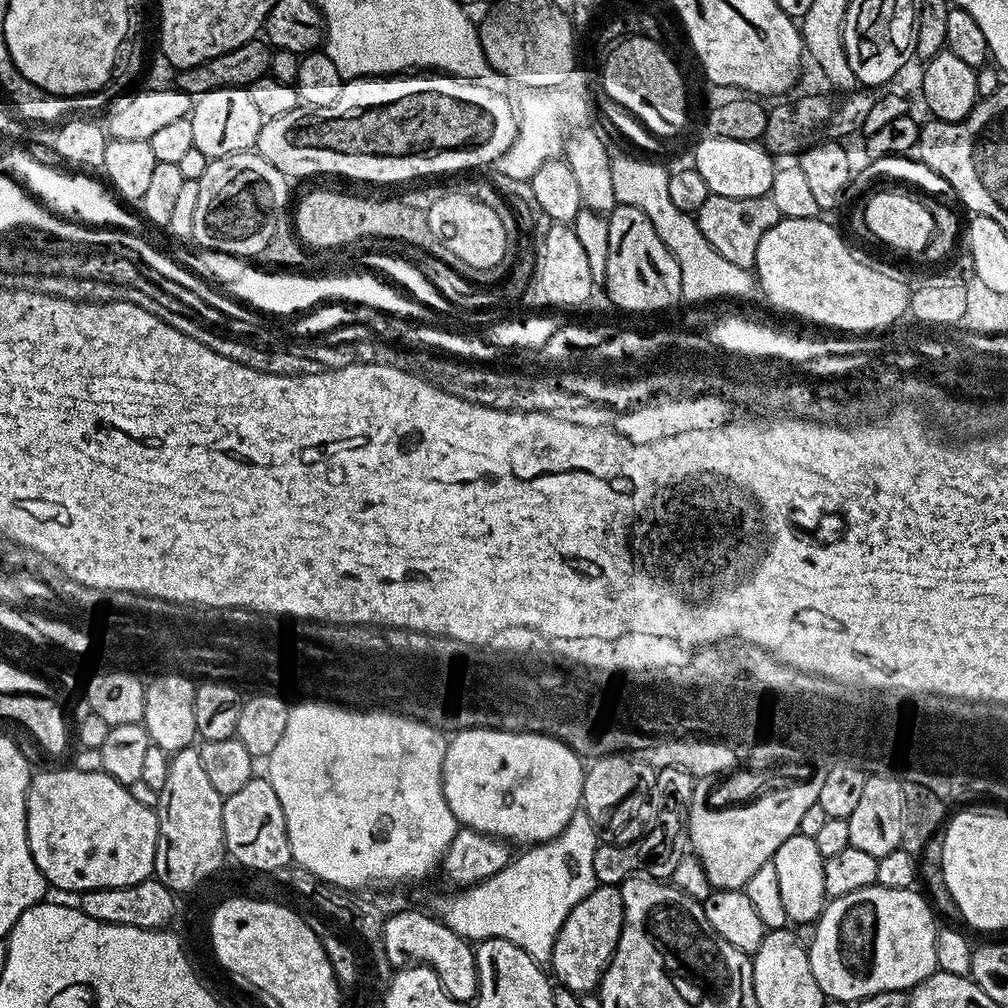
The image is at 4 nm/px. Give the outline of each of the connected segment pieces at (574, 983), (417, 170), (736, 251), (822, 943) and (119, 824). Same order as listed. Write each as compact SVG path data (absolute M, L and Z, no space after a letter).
M600 884L593 892L586 894L586 898L570 910L566 922L562 922L562 930L558 930L556 935L550 961L554 976L556 971L555 979L560 979L559 983L571 992L595 993L618 946L623 925L624 903L619 887Z
M428 70L423 74L385 74L382 76L361 76L345 83L342 98L334 106L322 106L315 110L297 110L283 118L265 120L261 123L256 139L255 151L259 152L270 166L289 178L295 176L345 176L348 180L365 180L368 184L400 184L403 180L416 180L419 176L440 176L443 172L464 172L467 168L480 168L483 164L495 165L506 154L516 137L517 109L500 92L487 88L484 82L466 80L462 76L449 76L439 70Z
M710 194L694 215L698 230L702 230L702 238L706 238L706 242L726 258L726 262L734 262L734 266L749 270L755 269L762 237L782 219L770 194L758 198L726 198Z
M875 883L825 903L823 914L815 921L814 942L807 945L807 950L814 982L818 982L820 991L829 1001L859 1002L862 998L870 998L870 994L882 994L882 990L910 990L930 973L937 971L937 917L933 905L921 896L912 888L890 890Z
M65 766L53 772L37 771L28 783L26 830L30 854L53 889L79 894L99 888L134 886L149 879L156 867L158 818L155 811L142 806L142 802L137 802L125 785L102 770L79 772L77 768Z

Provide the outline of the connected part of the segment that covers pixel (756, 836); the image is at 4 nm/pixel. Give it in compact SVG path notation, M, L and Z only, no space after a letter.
M809 775L800 783L800 788L788 788L788 792L780 792L780 796L768 796L768 800L752 804L752 808L740 808L740 812L708 812L704 800L692 800L686 825L688 844L706 870L713 889L743 889L760 867L769 864L778 846L799 833L806 810L819 804L823 781L823 775Z

